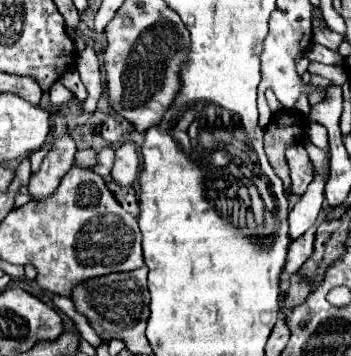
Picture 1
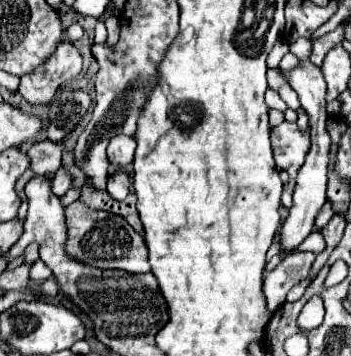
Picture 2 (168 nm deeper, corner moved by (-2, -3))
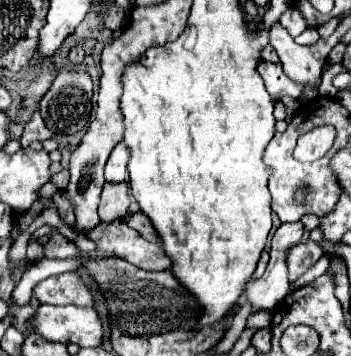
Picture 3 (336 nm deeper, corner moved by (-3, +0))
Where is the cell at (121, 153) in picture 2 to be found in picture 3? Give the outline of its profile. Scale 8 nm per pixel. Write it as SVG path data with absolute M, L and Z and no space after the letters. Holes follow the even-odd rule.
M124 142L116 144L108 162L106 162L106 180L108 182L124 182L128 180L128 172L126 172L126 166L128 166L128 148Z

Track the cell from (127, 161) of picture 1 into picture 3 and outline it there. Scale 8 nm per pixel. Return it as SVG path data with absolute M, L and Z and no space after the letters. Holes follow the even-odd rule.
M106 182L102 190L102 202L98 208L100 220L102 222L122 220L124 216L128 216L128 206L130 206L128 184L126 182L120 182L120 184Z

